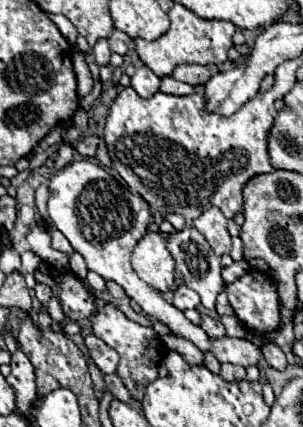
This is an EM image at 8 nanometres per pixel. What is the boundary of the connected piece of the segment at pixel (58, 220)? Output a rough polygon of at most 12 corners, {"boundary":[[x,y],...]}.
{"boundary":[[100,165],[48,183],[48,215],[88,269],[220,363],[256,365],[248,339],[210,339],[130,265],[148,203]]}

